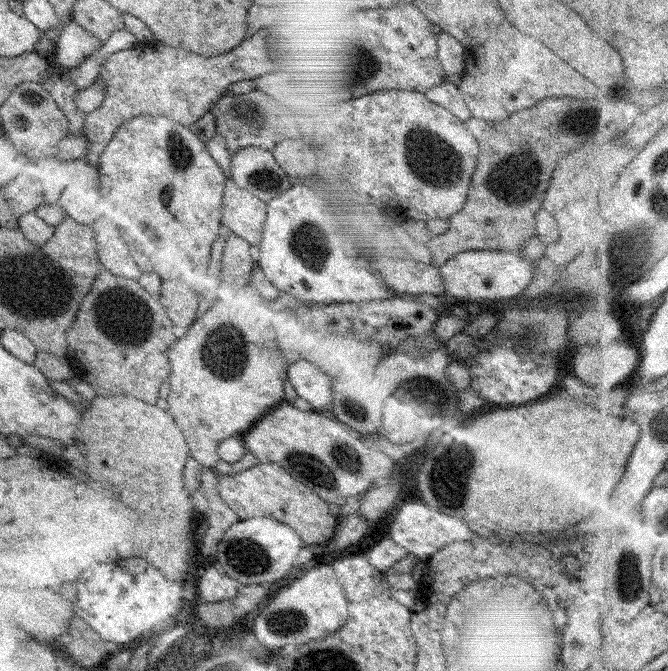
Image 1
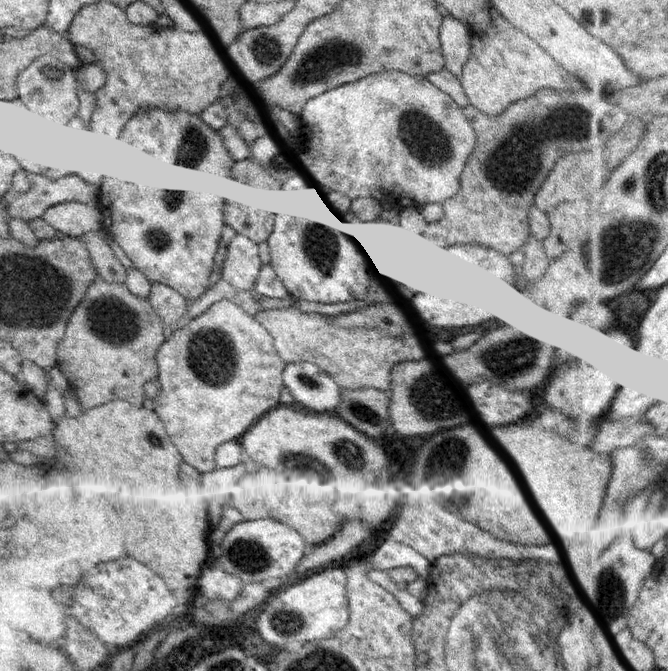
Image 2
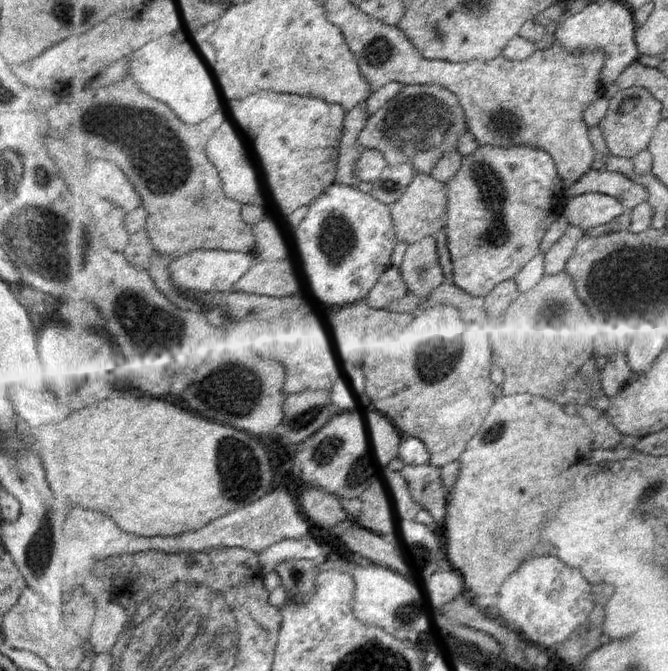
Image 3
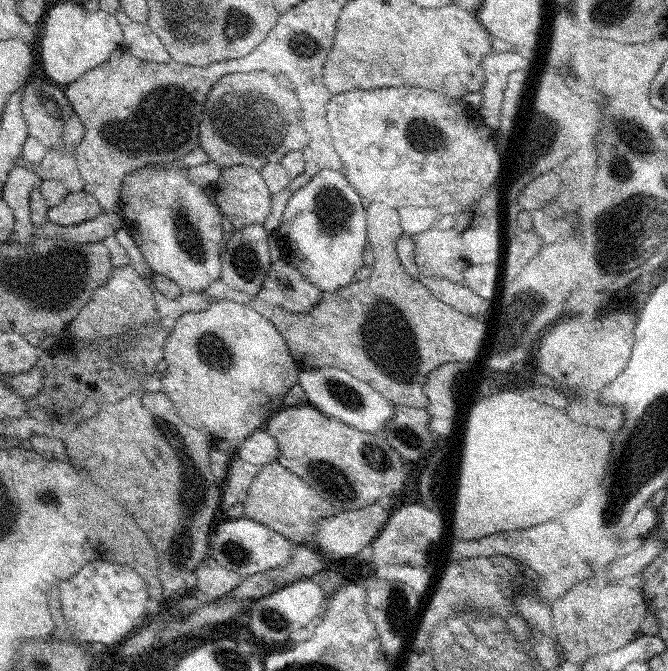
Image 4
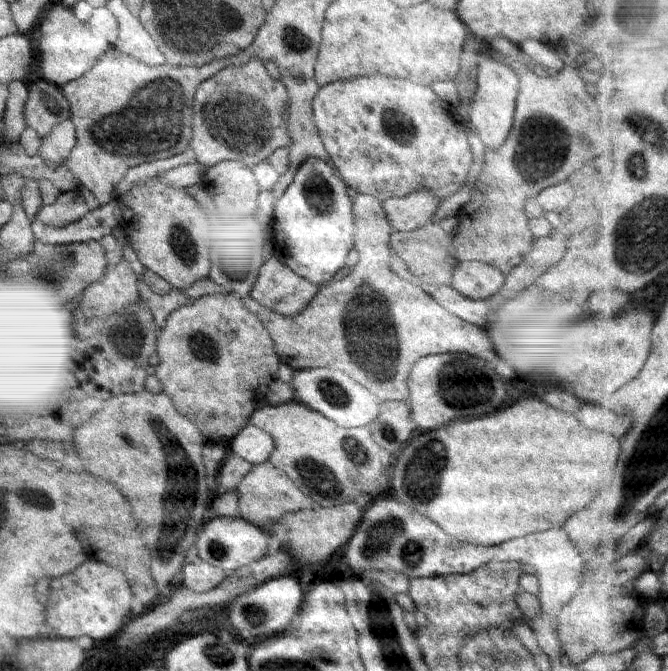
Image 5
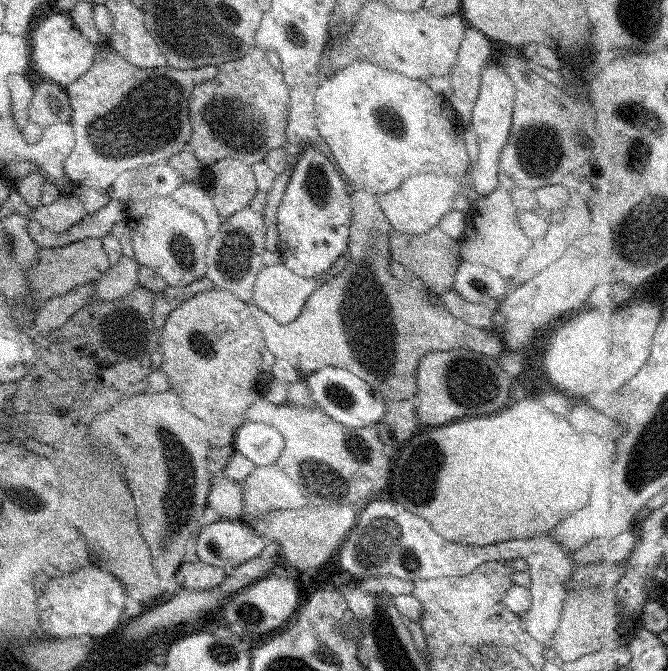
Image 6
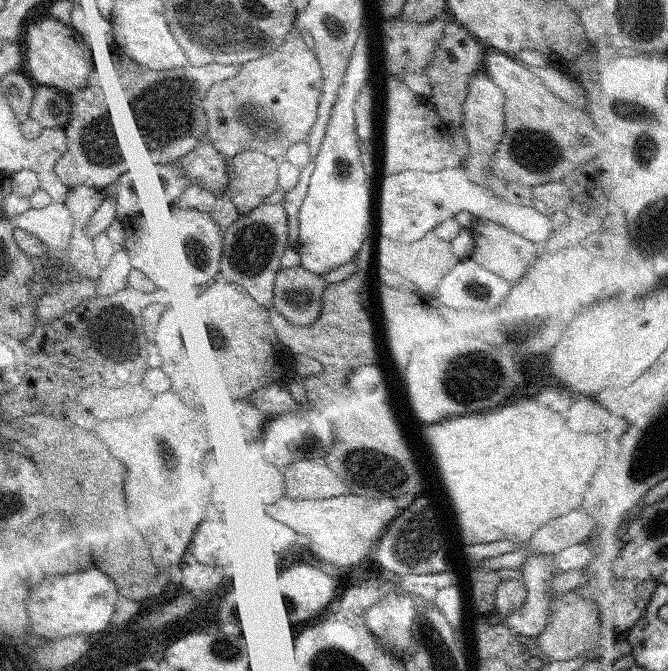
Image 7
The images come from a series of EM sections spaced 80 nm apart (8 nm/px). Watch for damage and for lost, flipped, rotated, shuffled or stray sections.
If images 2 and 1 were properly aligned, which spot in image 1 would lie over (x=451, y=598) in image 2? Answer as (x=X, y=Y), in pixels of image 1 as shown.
(x=446, y=593)

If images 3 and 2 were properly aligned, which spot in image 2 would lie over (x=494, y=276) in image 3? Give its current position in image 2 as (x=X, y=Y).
(x=169, y=276)

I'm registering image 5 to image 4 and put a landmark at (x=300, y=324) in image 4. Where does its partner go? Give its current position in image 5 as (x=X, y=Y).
(x=288, y=321)

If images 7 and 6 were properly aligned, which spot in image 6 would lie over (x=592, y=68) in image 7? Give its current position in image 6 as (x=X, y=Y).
(x=596, y=67)

